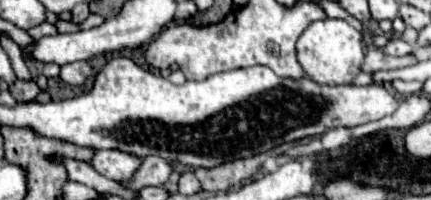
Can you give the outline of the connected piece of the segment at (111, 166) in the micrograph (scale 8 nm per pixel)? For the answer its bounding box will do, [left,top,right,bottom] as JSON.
[92,149,142,181]

